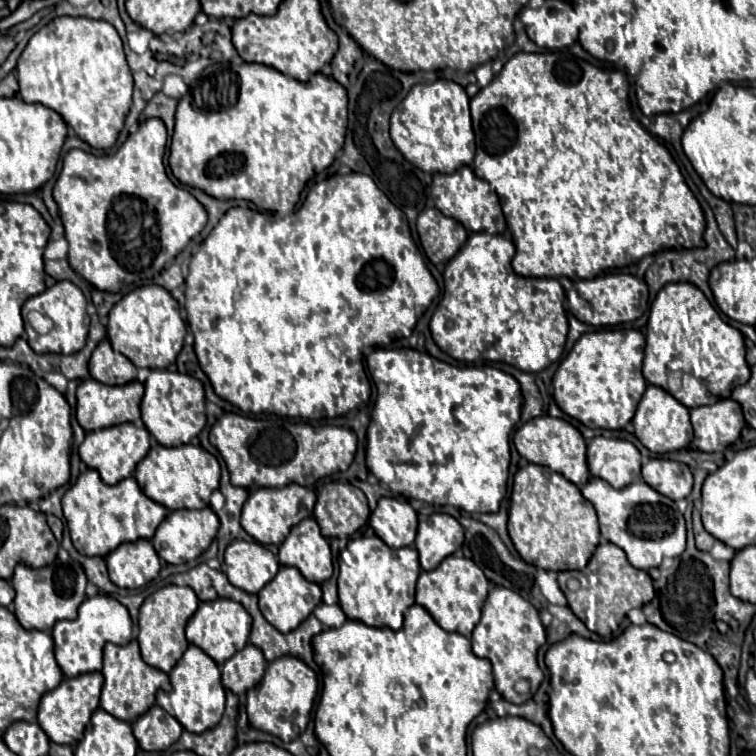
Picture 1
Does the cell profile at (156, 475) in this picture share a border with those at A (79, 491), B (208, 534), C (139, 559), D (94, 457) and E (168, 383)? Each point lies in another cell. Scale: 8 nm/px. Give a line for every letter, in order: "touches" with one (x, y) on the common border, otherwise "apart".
A: touches (149, 496)
B: touches (188, 508)
C: apart
D: touches (142, 459)
E: touches (171, 446)

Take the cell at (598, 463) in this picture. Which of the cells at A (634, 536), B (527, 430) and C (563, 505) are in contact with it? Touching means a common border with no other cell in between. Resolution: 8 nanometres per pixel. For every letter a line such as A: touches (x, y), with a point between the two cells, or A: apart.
A: touches (611, 484)
B: touches (586, 459)
C: apart

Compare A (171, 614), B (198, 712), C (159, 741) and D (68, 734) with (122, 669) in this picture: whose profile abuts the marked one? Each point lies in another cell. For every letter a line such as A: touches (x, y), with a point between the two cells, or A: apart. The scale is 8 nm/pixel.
A: touches (147, 662)
B: touches (164, 689)
C: touches (143, 712)
D: touches (101, 688)

